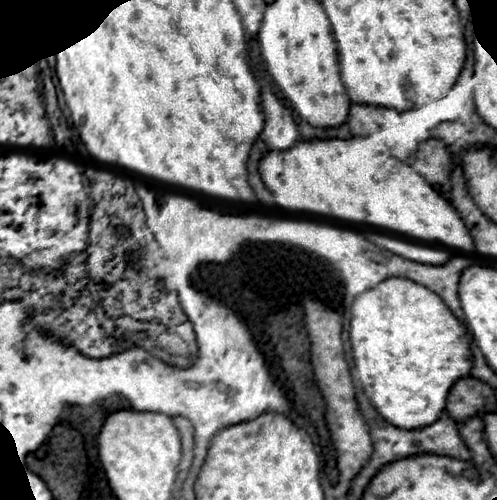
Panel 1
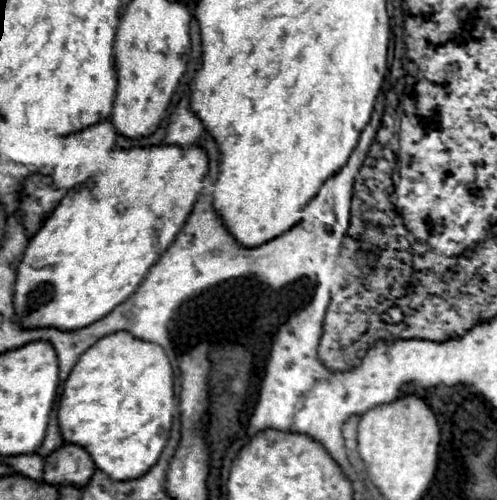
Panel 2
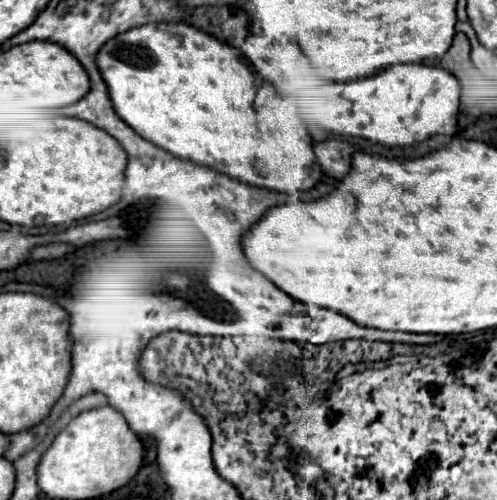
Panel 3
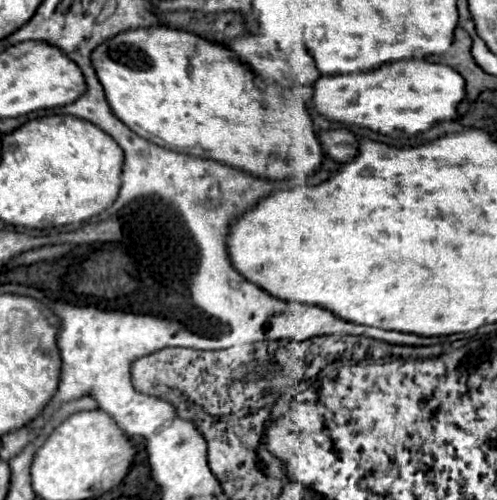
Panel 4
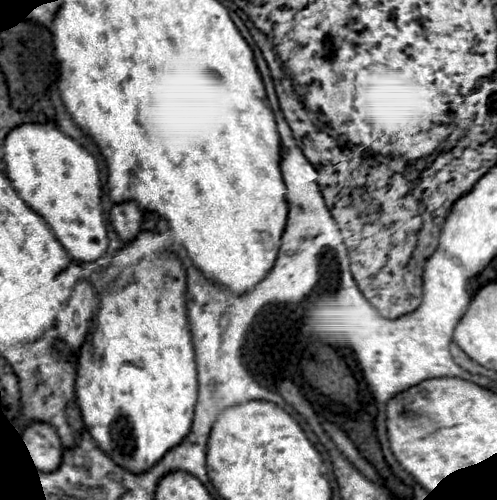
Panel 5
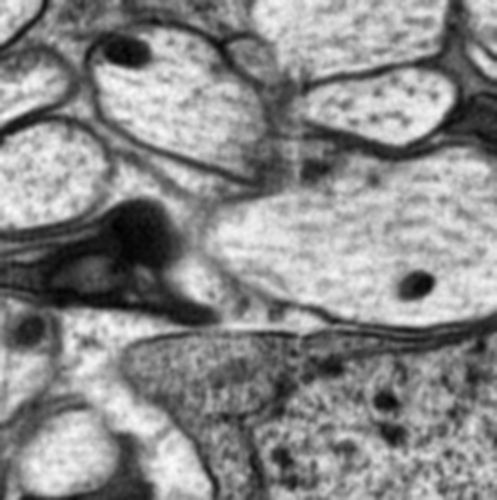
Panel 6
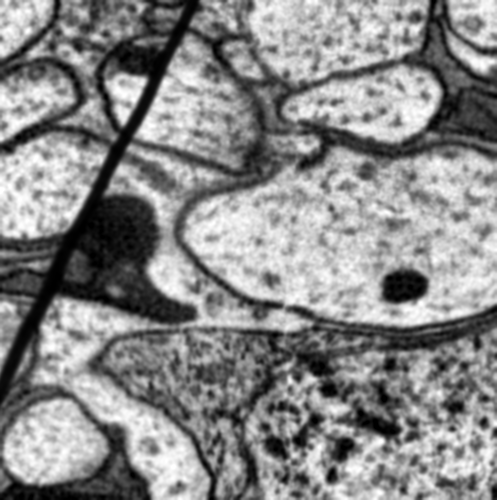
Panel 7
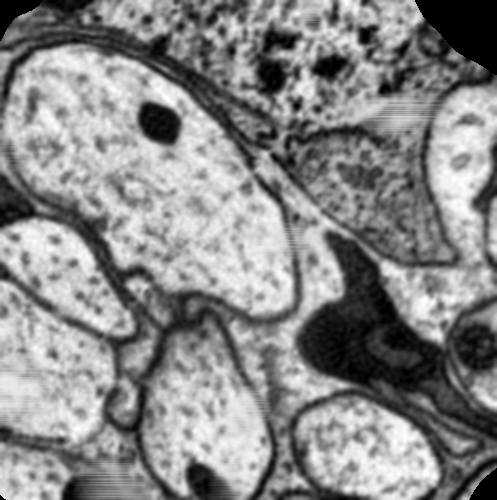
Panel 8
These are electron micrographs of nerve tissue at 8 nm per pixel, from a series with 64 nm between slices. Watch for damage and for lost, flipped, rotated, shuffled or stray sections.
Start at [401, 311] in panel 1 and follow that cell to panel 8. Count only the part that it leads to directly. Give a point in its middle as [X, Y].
[352, 445]

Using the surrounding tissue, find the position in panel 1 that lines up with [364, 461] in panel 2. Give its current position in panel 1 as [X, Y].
[181, 474]

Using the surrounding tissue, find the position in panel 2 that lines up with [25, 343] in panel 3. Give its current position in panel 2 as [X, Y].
[276, 487]

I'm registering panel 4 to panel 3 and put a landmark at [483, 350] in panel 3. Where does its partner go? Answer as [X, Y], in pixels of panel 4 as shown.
[478, 354]

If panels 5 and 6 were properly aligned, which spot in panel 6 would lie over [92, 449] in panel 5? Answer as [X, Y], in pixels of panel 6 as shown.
[132, 23]

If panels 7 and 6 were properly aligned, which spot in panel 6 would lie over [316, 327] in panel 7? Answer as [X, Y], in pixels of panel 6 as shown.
[329, 329]

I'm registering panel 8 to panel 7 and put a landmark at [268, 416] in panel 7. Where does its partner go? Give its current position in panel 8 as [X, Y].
[344, 103]

